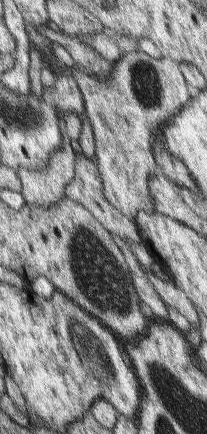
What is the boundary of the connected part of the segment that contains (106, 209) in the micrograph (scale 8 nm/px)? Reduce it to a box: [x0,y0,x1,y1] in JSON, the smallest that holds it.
[67,154,144,243]

